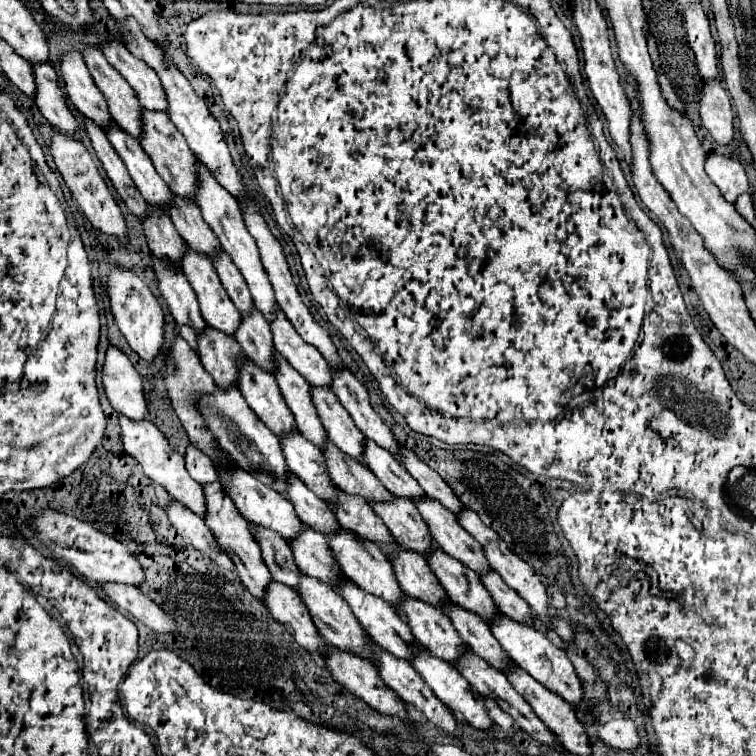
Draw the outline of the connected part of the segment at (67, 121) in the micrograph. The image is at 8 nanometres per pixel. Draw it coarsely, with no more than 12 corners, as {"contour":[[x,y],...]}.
{"contour":[[55,67],[35,69],[35,103],[61,133],[75,137],[77,121]]}

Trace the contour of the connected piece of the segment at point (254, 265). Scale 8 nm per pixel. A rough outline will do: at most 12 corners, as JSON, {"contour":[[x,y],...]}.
{"contour":[[207,169],[199,209],[271,323],[279,309],[241,209]]}

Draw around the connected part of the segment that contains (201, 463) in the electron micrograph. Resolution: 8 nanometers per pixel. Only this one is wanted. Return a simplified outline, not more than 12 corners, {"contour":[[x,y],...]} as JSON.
{"contour":[[189,447],[185,453],[189,475],[209,485],[217,481],[215,467],[205,453]]}

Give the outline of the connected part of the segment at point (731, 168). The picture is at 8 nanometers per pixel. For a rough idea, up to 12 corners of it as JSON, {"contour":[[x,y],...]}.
{"contour":[[709,155],[705,171],[733,203],[749,189],[745,169],[735,159]]}

